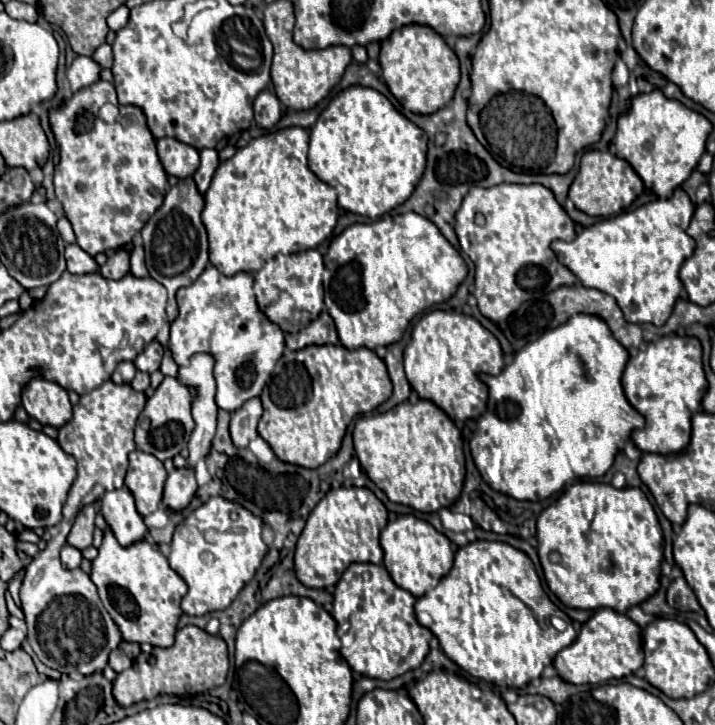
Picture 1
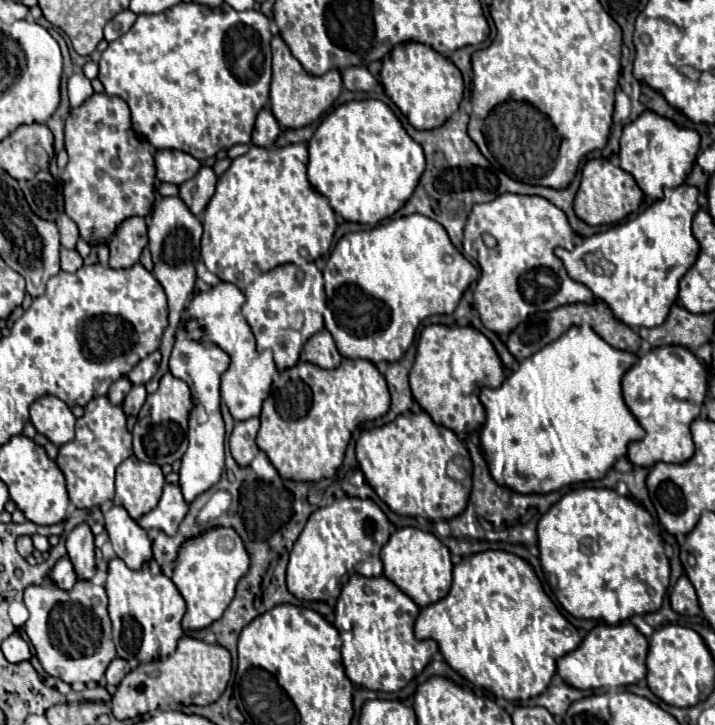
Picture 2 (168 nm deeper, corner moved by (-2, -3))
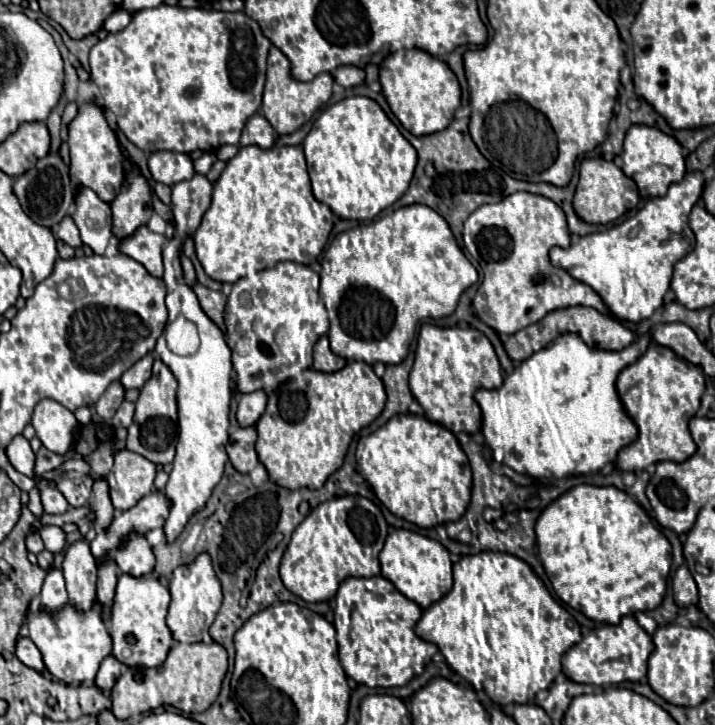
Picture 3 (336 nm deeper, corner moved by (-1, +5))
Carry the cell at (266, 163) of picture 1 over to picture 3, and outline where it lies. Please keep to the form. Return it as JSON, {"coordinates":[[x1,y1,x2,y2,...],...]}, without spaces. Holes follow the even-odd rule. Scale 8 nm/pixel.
{"coordinates":[[247,145,241,147,239,153,227,161,227,167,215,181,211,207,205,211,201,225,193,235,193,241,205,273,215,281,235,283,251,269,259,271,279,261,295,261,309,265,325,249,331,229,333,211,325,203,319,203,311,193,305,155,301,147,285,145,263,151,261,147]]}

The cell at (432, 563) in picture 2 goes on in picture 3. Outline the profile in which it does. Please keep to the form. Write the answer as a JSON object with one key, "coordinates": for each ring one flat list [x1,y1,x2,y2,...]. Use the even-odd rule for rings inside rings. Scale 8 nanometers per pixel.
{"coordinates":[[395,529,389,533,383,551,379,553,381,561,381,575,389,579,407,599,419,603,427,609,431,603,439,601,443,595,451,591,453,577,451,577,451,559,449,551,435,539,429,539,421,533,409,529]]}

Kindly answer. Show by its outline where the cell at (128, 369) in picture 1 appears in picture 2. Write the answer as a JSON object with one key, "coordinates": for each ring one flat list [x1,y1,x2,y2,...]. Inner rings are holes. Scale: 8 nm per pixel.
{"coordinates":[[124,377,124,379,118,379,116,383,112,383,112,387,110,387,110,391,108,391,110,403,112,403,112,405,120,405,120,403,124,401,126,393,130,391,130,387,132,387,132,383,130,383,126,377]]}

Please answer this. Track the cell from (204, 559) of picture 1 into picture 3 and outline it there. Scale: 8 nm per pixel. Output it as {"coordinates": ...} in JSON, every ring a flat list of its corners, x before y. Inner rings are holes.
{"coordinates":[[203,551,195,557,193,563,177,567,173,571,169,591,171,591,171,605,169,605,167,625,173,633,173,639,181,641,181,643,201,641,201,633,211,627,211,623,215,621,215,615,221,607,221,601,223,601,221,583,219,583,219,577,215,575,211,555,207,555,207,551]]}

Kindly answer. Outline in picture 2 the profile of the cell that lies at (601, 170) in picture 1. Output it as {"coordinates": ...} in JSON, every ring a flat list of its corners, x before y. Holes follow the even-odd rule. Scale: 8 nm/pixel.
{"coordinates":[[592,159,582,169,582,181,574,199,574,211,588,225,614,225,630,213,638,211,642,197,642,189,626,171,612,165,608,159]]}

